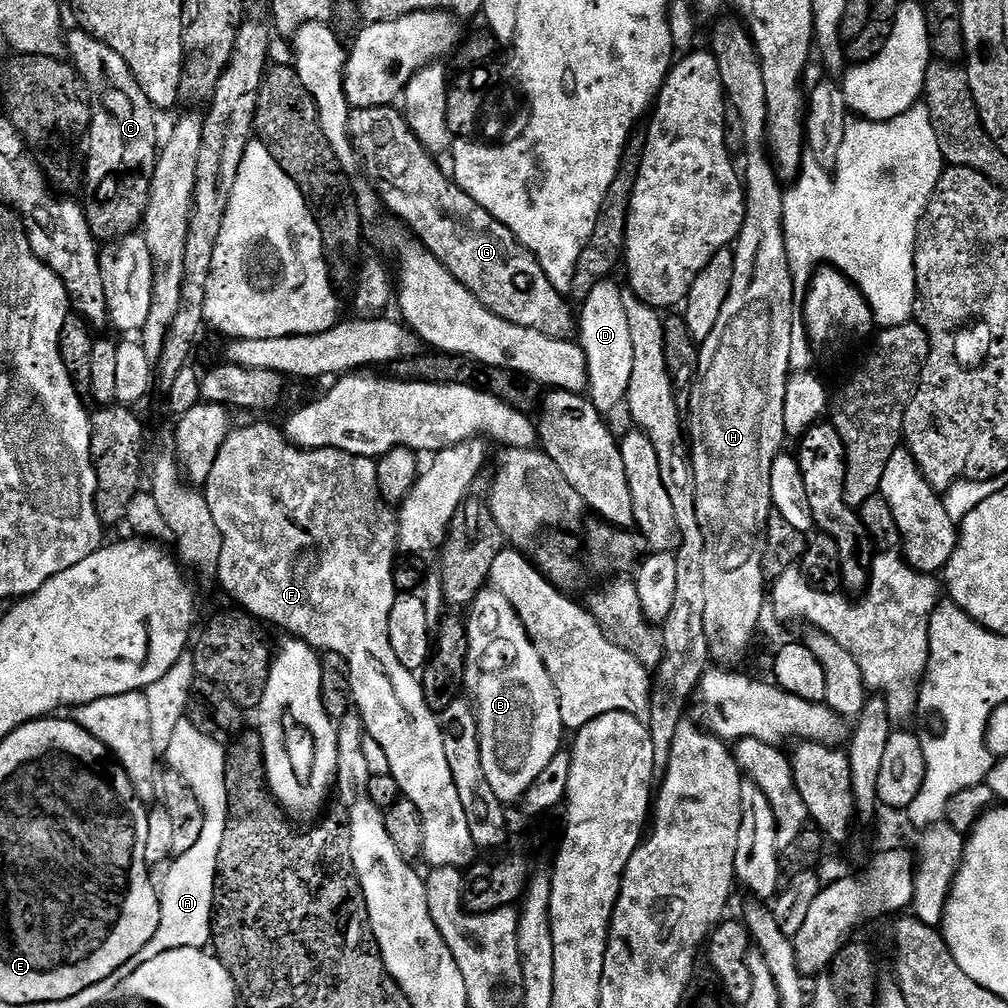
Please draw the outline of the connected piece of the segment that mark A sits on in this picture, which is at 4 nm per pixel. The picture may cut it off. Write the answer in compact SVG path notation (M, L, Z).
M184 717L176 724L171 743L164 755L164 761L169 771L176 772L186 782L194 794L200 808L202 808L203 824L199 838L188 851L179 853L170 863L168 874L160 882L158 895L160 898L159 928L150 943L134 955L127 964L107 980L112 988L138 970L143 963L150 962L167 950L176 949L205 949L210 943L208 931L208 910L210 910L210 890L212 890L212 872L216 850L221 845L222 835L225 833L225 822L228 821L228 792L224 788L225 745L218 740L204 735L188 717Z

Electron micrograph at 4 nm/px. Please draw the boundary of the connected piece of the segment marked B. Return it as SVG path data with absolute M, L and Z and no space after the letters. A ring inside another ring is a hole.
M493 590L479 592L467 609L466 627L468 657L464 666L463 687L466 692L468 688L467 695L474 701L476 710L482 774L486 776L486 782L490 782L490 790L498 794L502 803L512 806L523 799L542 770L546 769L554 756L562 750L563 744L560 743L564 740L566 729L562 722L562 710L558 706L558 694L519 616L502 594Z

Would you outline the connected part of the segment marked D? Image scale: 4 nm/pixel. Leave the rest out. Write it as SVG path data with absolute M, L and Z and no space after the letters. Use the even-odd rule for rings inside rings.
M609 278L595 284L590 294L583 296L580 312L578 308L578 343L586 354L588 367L586 396L602 414L609 414L625 403L634 370L634 347L630 342L623 291L614 281Z

